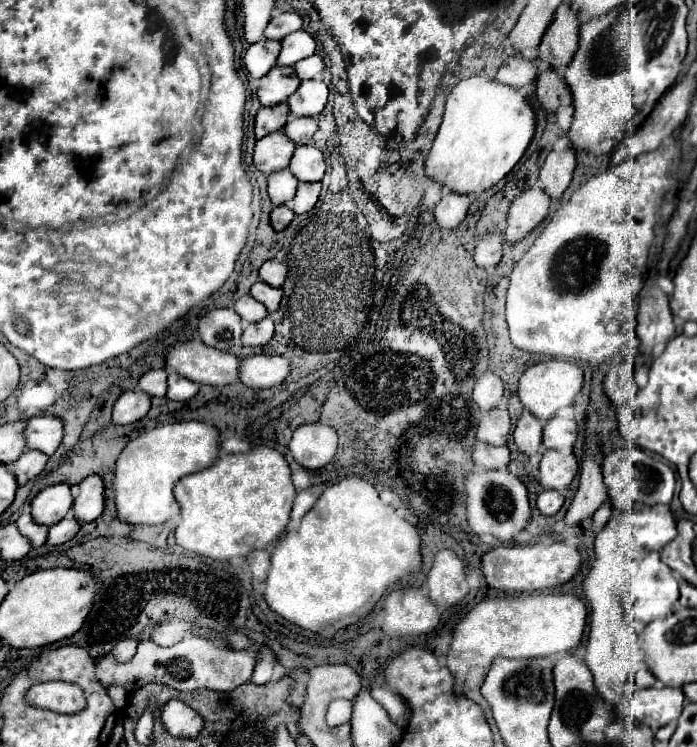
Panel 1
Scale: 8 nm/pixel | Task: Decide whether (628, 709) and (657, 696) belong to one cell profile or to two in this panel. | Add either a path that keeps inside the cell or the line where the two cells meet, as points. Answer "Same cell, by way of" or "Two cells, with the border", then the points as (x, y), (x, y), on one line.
Same cell, by way of (635, 705), (645, 695)

